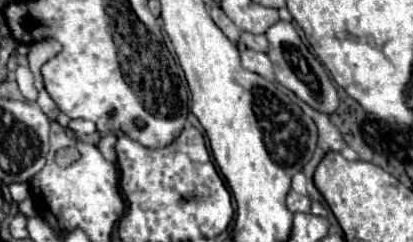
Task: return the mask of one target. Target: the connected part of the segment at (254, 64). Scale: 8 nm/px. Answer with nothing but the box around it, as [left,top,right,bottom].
[240,48,274,82]

